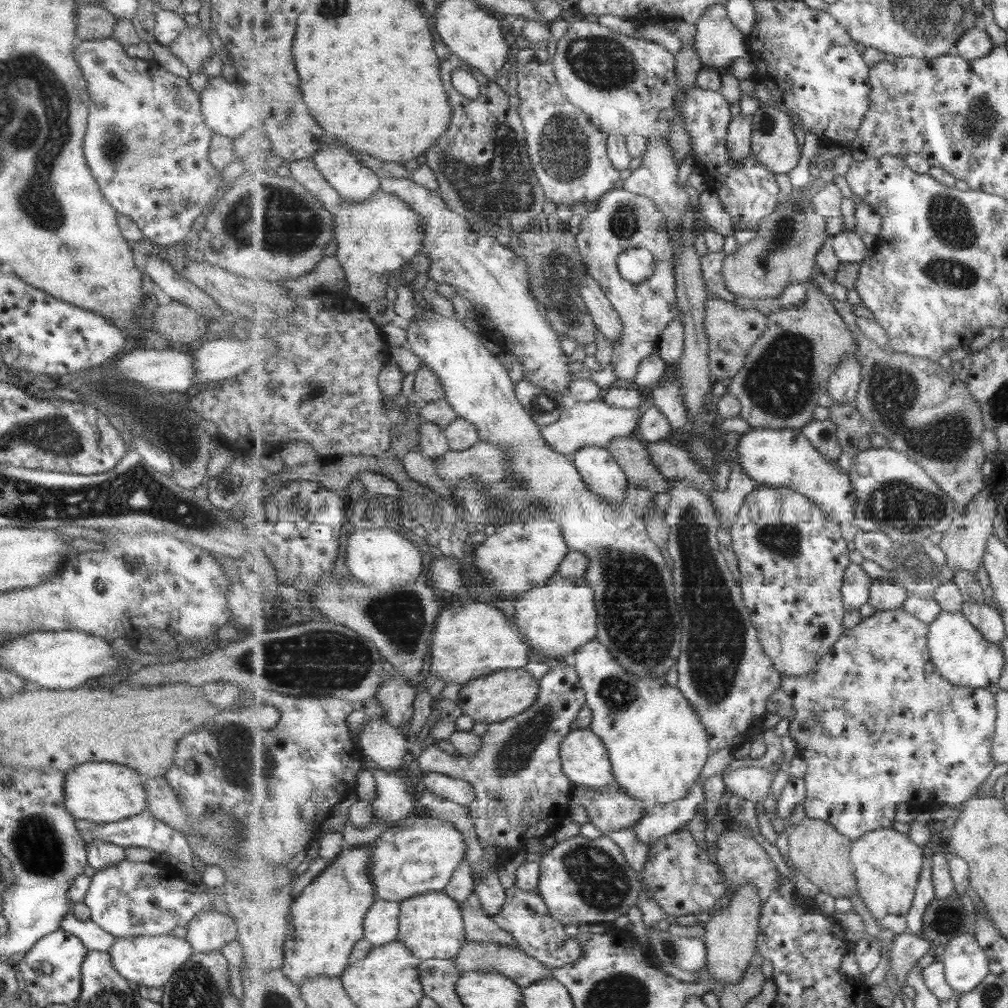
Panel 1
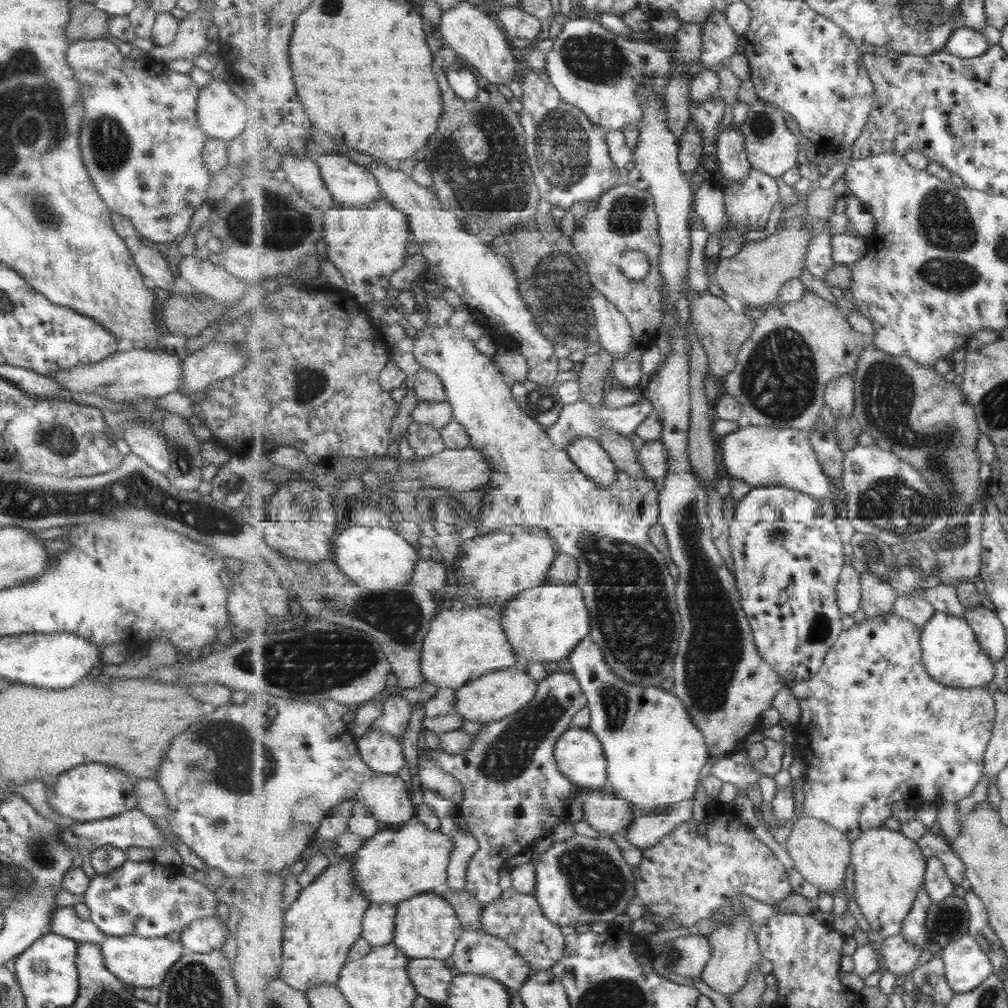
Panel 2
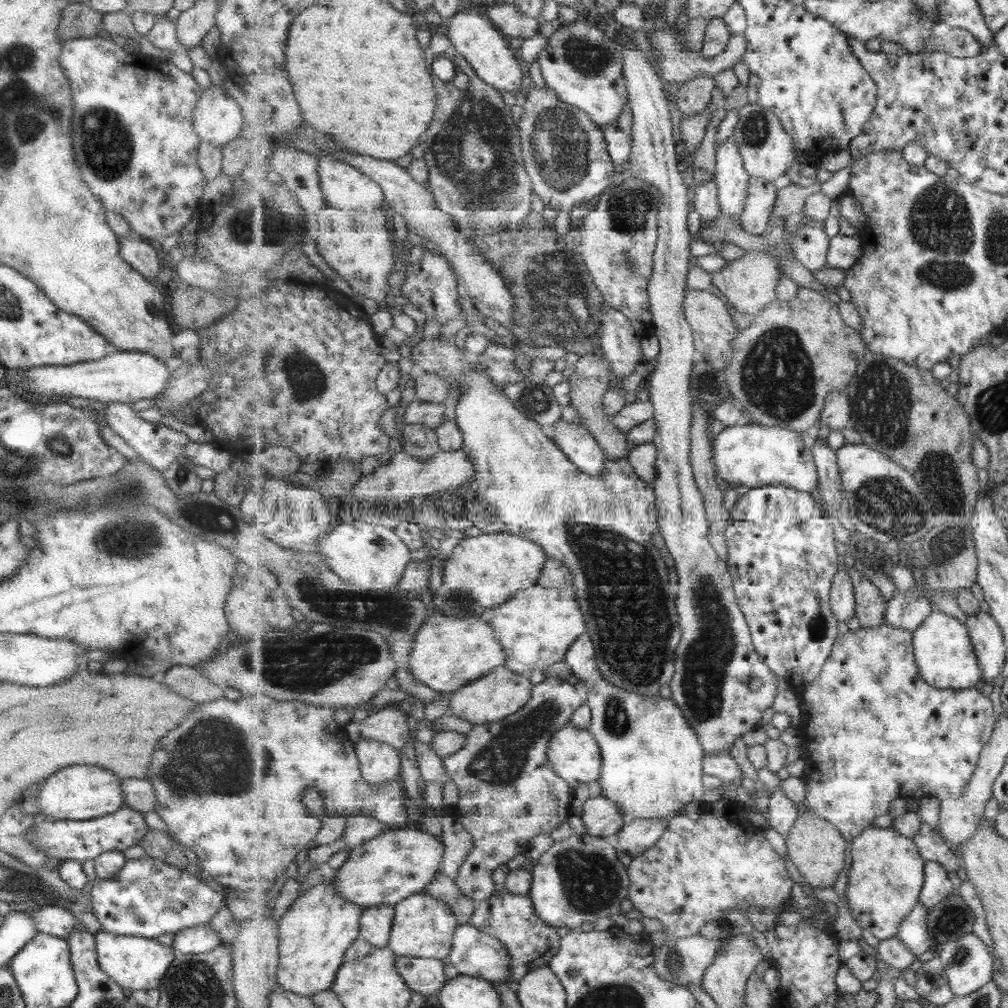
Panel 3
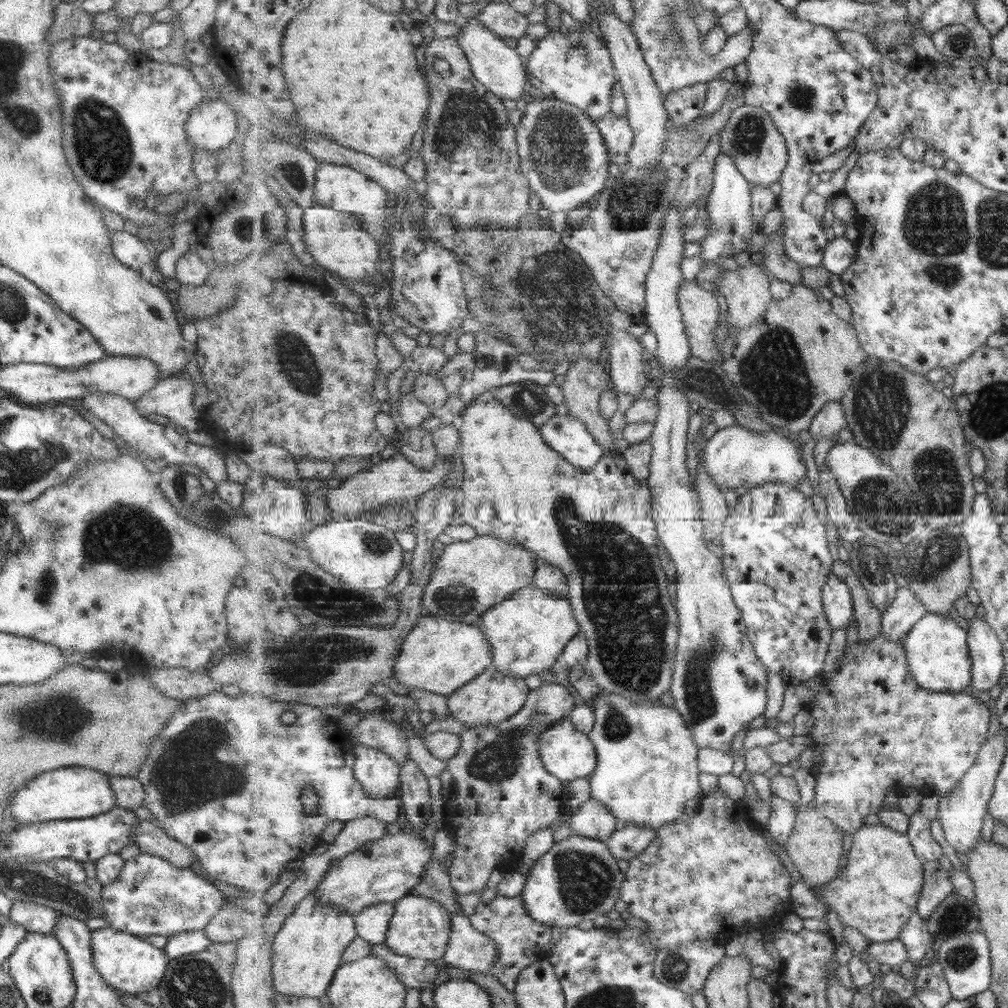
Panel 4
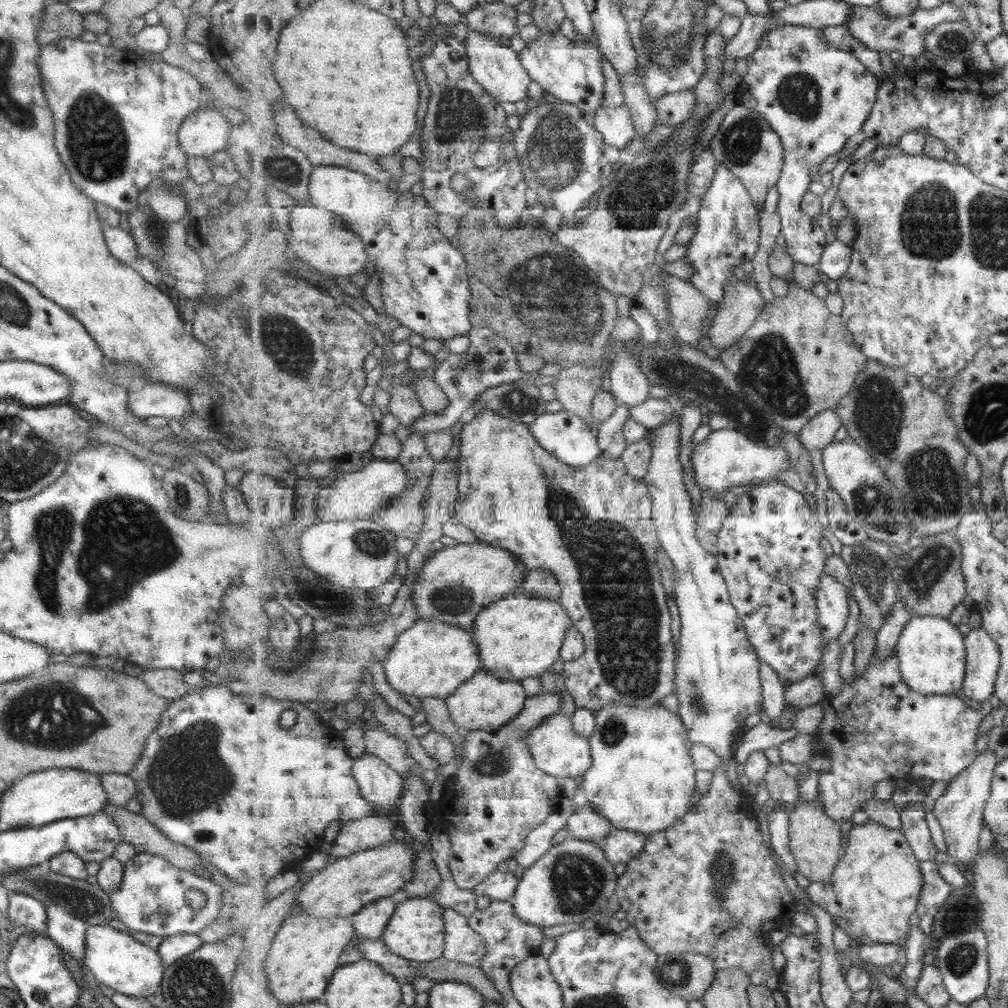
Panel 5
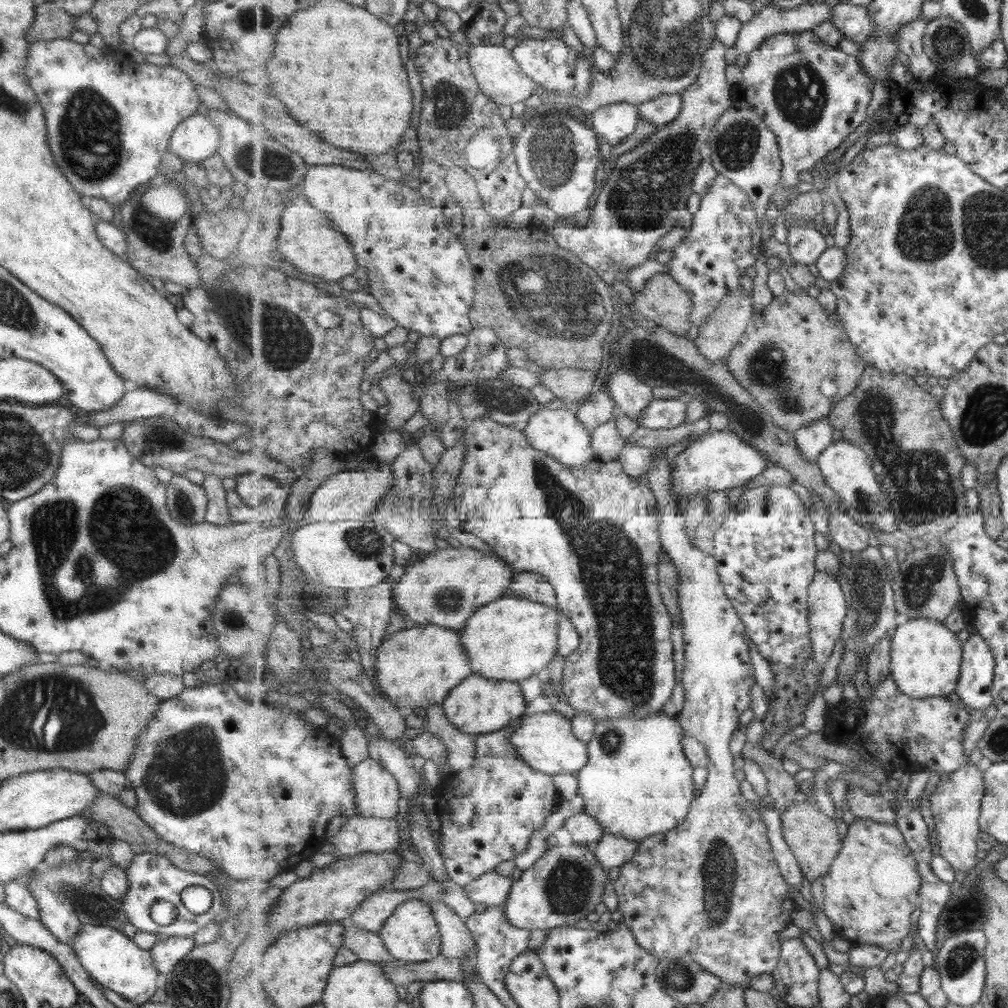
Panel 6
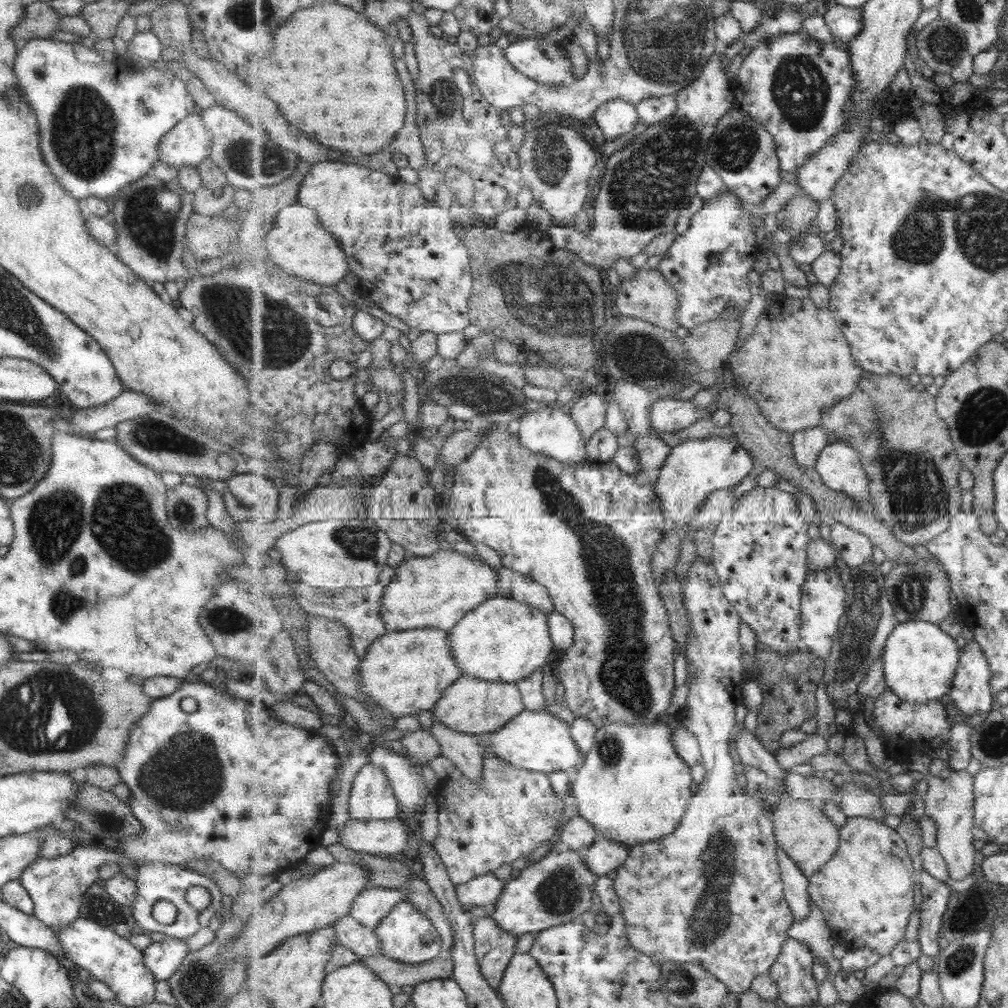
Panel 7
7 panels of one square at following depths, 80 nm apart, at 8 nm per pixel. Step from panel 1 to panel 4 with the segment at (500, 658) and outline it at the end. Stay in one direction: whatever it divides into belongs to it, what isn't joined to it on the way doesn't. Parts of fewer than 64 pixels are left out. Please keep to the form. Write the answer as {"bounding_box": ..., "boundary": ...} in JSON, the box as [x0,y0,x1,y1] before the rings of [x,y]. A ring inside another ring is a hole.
{"bounding_box":[394,615,495,697],"boundary":[[[428,615],[419,620],[403,644],[394,666],[394,676],[407,689],[422,688],[448,697],[490,667],[495,655],[493,645],[480,624],[469,625],[441,619]]]}

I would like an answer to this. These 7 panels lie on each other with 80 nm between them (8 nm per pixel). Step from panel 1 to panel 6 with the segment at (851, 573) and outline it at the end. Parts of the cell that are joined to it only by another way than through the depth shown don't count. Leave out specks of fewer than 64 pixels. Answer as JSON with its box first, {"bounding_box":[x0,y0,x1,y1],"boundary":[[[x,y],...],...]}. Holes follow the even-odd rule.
{"bounding_box":[809,571,849,668],"boundary":[[[817,571],[809,592],[813,651],[815,660],[821,668],[825,668],[829,658],[833,656],[835,644],[842,636],[849,608],[845,592],[833,574]]]}

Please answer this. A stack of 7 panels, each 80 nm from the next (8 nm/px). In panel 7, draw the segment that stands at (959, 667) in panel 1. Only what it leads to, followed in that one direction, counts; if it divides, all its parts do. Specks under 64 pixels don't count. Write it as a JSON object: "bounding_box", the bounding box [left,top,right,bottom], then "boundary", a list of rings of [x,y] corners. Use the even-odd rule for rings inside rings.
{"bounding_box":[884,621,962,702],"boundary":[[[926,621],[899,623],[886,643],[884,661],[885,680],[907,702],[929,702],[949,694],[954,686],[962,653],[955,638],[941,628]]]}

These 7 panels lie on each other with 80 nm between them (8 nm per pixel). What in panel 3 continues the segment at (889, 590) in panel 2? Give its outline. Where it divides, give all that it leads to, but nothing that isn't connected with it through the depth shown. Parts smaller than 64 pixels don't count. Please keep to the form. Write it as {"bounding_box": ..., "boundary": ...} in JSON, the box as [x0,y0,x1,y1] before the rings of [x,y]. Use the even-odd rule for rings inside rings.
{"bounding_box":[846,567,889,628],"boundary":[[[854,567],[846,569],[847,573],[851,574],[851,579],[854,580],[855,584],[855,597],[858,599],[856,617],[860,622],[860,627],[877,628],[883,625],[889,601],[883,597],[879,587],[861,571]]]}

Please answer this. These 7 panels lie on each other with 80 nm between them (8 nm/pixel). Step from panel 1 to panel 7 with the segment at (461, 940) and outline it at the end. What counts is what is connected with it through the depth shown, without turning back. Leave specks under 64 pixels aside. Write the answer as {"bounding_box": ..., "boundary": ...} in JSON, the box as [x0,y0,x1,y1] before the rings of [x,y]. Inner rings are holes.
{"bounding_box":[374,902,442,964],"boundary":[[[400,902],[374,930],[380,940],[380,954],[405,963],[421,964],[441,956],[442,935],[431,919],[413,902]]]}

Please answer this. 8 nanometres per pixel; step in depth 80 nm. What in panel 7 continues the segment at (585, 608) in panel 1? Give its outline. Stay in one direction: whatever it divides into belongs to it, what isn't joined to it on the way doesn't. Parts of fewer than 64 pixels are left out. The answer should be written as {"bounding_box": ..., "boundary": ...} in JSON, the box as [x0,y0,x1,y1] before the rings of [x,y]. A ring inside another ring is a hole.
{"bounding_box":[448,596,556,683],"boundary":[[[495,596],[483,602],[458,625],[448,630],[455,662],[458,662],[462,676],[468,675],[489,682],[517,683],[536,670],[541,670],[556,653],[550,620],[550,612],[511,598]]]}

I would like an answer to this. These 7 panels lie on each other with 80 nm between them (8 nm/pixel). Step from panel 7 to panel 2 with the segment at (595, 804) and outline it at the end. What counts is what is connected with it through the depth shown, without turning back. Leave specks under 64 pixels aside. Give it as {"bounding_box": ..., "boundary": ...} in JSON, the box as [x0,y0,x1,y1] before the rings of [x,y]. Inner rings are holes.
{"bounding_box":[568,636,711,815],"boundary":[[[589,636],[575,646],[568,660],[572,666],[571,672],[587,695],[587,707],[592,717],[589,730],[598,735],[603,743],[608,764],[608,788],[614,795],[632,802],[639,814],[643,815],[666,812],[677,802],[695,798],[703,766],[711,754],[703,730],[693,723],[683,701],[671,690],[664,690],[660,686],[637,686],[621,678],[612,671],[603,651]]]}

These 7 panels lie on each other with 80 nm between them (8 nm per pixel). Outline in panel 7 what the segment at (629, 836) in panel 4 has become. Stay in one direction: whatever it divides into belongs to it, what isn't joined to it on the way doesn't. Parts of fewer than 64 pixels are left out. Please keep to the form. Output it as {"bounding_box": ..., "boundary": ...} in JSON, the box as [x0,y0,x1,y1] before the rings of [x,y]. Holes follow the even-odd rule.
{"bounding_box":[583,837,631,877],"boundary":[[[599,837],[588,848],[583,851],[587,866],[599,877],[605,877],[609,872],[616,871],[625,864],[631,851],[629,846],[620,842]]]}

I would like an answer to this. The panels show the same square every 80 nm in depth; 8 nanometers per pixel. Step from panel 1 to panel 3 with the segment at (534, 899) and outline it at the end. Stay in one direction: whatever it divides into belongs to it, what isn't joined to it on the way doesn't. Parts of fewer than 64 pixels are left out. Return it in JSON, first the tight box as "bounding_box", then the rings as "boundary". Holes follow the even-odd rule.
{"bounding_box":[470,890,562,982],"boundary":[[[503,890],[486,901],[478,901],[470,923],[505,944],[511,954],[510,972],[517,982],[528,972],[549,965],[562,948],[559,930],[539,918],[534,899],[530,895],[513,894]]]}

